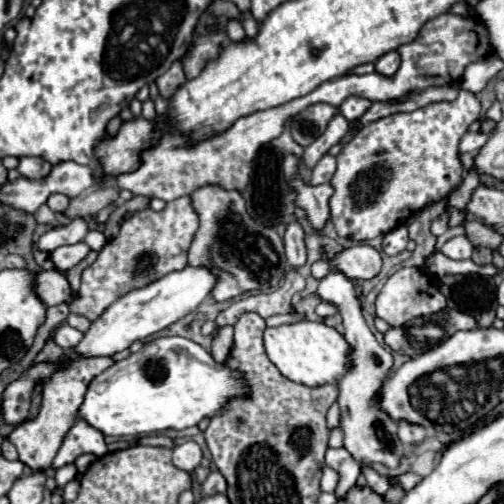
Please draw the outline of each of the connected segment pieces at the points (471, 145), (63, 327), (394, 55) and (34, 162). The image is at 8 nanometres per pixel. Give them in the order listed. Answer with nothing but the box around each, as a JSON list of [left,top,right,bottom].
[[459,133,487,155],[53,323,83,351],[375,51,401,77],[17,157,51,179]]

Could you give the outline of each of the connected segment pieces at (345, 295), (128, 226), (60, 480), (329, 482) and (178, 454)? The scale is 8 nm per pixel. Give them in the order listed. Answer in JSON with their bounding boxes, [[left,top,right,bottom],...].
[[317,269,405,469],[69,197,199,319],[55,464,77,488],[321,467,339,493],[173,441,201,473]]

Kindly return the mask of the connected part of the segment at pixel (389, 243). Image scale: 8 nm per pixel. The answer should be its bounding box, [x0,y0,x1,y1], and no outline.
[381,225,409,255]

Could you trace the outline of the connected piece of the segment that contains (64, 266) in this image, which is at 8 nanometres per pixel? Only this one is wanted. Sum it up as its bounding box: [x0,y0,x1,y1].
[51,241,89,271]

